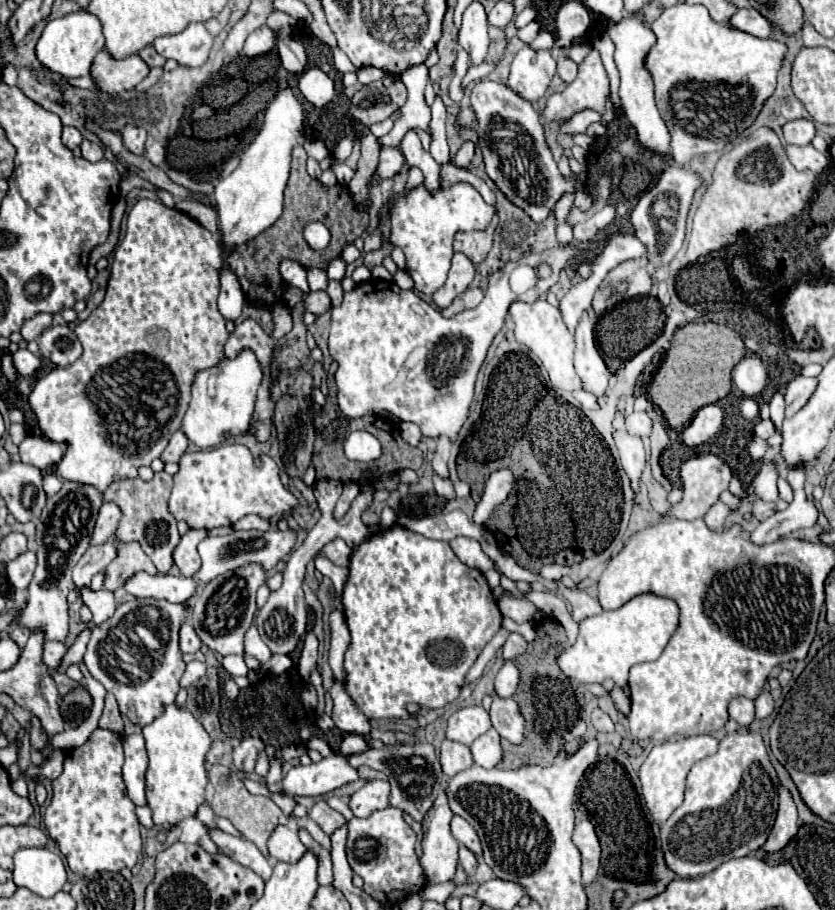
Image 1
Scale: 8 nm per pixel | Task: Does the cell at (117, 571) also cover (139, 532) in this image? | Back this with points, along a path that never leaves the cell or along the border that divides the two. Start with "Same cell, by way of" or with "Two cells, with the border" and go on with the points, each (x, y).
Two cells, with the border (116, 541), (140, 543), (146, 556), (150, 558), (158, 569), (158, 573)

